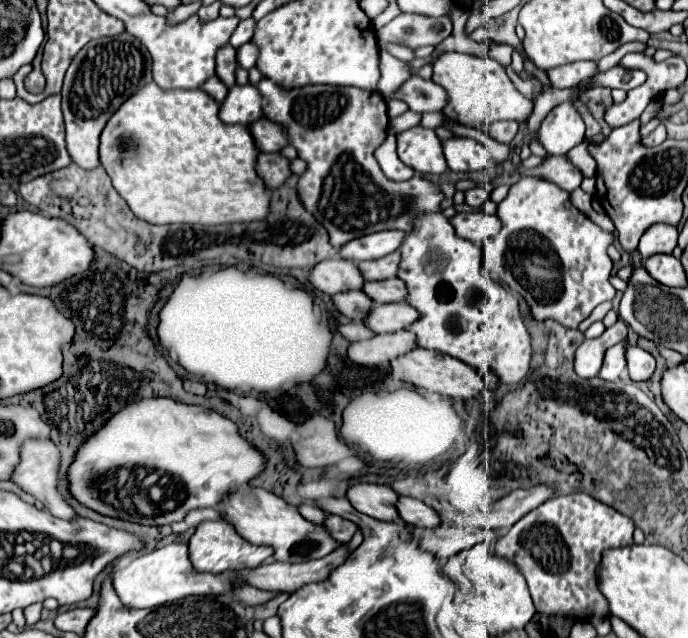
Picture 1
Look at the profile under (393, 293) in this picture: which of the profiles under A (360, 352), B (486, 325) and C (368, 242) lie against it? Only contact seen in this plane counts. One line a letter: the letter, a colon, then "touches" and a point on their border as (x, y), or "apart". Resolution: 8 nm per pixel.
A: apart
B: touches (405, 285)
C: apart

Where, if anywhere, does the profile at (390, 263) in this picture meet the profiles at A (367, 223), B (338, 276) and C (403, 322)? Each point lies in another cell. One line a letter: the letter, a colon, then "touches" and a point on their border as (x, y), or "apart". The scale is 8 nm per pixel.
A: apart
B: touches (361, 272)
C: apart

